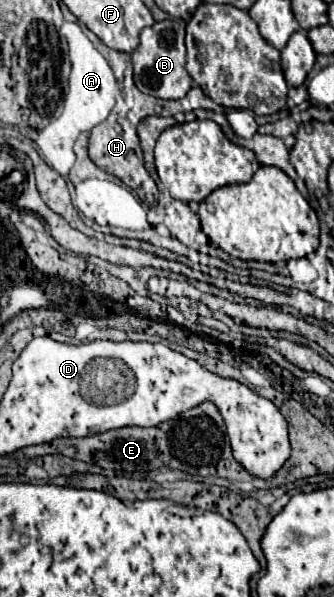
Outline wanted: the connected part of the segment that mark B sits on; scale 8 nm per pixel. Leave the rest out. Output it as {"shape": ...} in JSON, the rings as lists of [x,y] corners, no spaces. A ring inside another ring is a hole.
{"shape":[[[157,21],[141,31],[141,47],[133,51],[133,79],[139,91],[159,99],[181,99],[191,89],[193,79],[185,69],[185,29],[179,21]]]}

